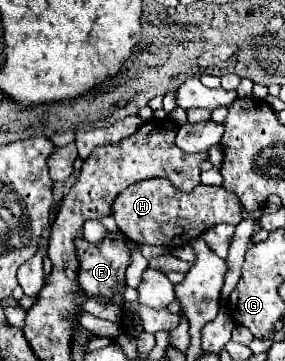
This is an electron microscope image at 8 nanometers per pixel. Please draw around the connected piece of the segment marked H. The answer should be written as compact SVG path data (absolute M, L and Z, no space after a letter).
M150 178L132 184L114 200L112 216L126 238L136 244L166 246L170 250L188 246L192 240L202 236L208 228L216 224L238 224L242 220L238 198L222 186L200 184L194 192L184 194L174 190L164 178Z

